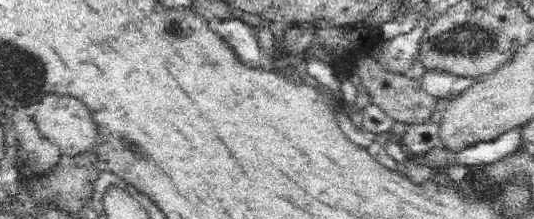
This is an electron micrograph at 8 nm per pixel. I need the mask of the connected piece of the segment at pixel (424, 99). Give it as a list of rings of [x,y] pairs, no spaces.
[[[365,55],[358,56],[355,59],[355,63],[358,68],[359,82],[362,83],[367,93],[371,96],[372,104],[381,108],[387,116],[391,116],[396,121],[405,122],[409,125],[422,125],[432,117],[438,100],[423,91],[421,81],[419,80],[421,74],[415,76],[412,69],[404,74],[385,71],[378,60]]]

